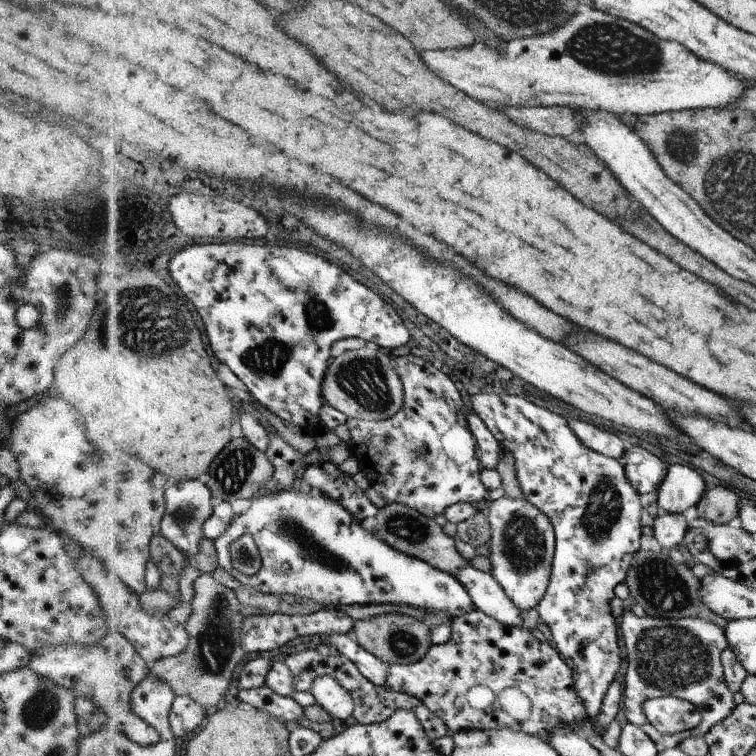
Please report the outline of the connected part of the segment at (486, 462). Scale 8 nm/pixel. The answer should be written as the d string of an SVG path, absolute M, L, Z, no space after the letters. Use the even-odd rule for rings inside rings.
M467 414L469 429L475 434L478 443L478 455L482 469L496 470L500 460L499 442L488 430L478 415Z

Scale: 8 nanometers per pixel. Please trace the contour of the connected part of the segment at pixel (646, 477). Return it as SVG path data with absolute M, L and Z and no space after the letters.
M635 446L625 451L620 461L626 467L627 478L640 494L656 492L667 477L668 466L642 447Z

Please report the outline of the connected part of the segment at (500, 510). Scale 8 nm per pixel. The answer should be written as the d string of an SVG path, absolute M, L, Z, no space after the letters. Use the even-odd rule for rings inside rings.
M501 497L487 506L490 540L486 542L490 554L492 576L506 591L516 608L534 608L543 600L551 582L552 561L555 556L555 529L548 515L532 506L526 498L516 500Z

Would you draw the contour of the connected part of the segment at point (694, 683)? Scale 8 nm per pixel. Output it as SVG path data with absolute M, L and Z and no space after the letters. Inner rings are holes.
M628 610L621 614L618 624L620 625L621 640L624 641L625 654L628 660L626 670L622 675L626 719L629 723L638 724L652 738L659 753L677 747L683 741L686 741L687 738L703 737L715 725L718 725L719 722L730 716L730 713L734 712L735 703L732 697L734 692L727 686L723 675L722 654L723 650L728 648L726 630L720 630L716 623L708 619L692 617L660 618L648 615L638 617L632 611L628 612ZM667 695L692 702L700 710L700 714L702 714L703 719L700 726L676 734L662 734L658 732L648 722L642 706L644 706L643 702L646 702L646 700Z

